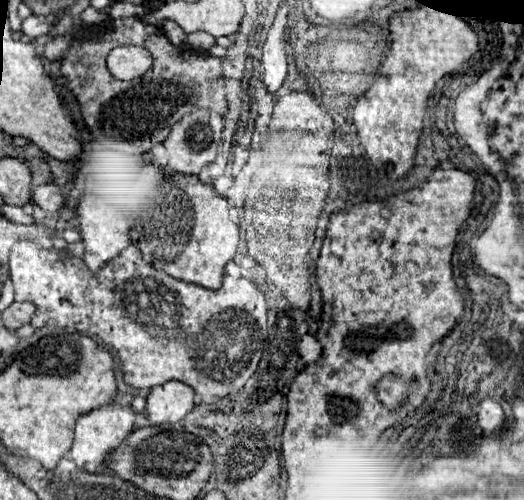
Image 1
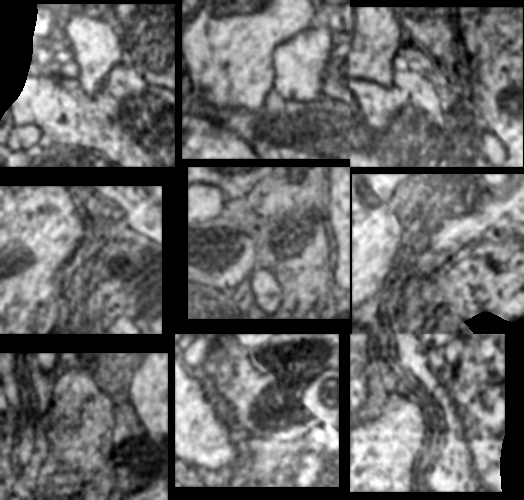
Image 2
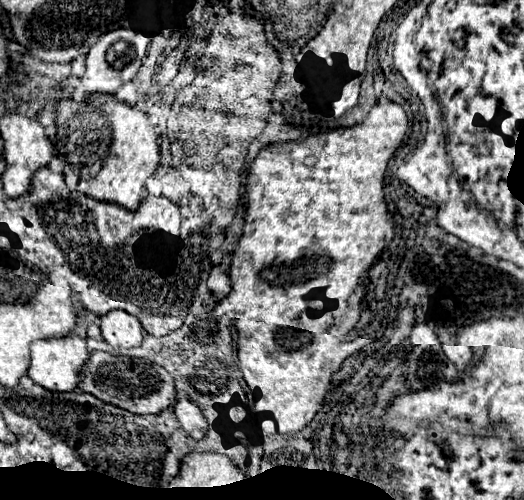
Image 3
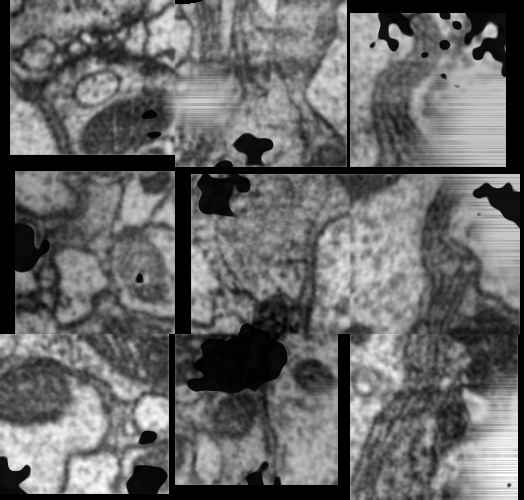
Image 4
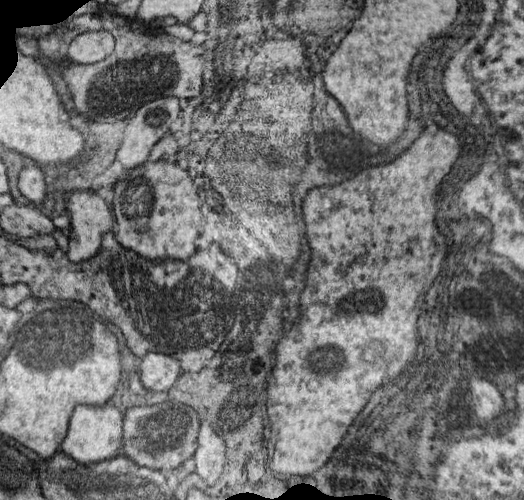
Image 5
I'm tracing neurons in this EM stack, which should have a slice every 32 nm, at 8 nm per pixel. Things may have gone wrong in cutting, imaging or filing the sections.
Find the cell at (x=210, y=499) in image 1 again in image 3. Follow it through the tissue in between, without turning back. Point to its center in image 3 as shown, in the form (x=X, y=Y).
(x=194, y=422)

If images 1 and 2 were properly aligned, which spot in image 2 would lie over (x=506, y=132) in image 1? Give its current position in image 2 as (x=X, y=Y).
(x=443, y=354)

